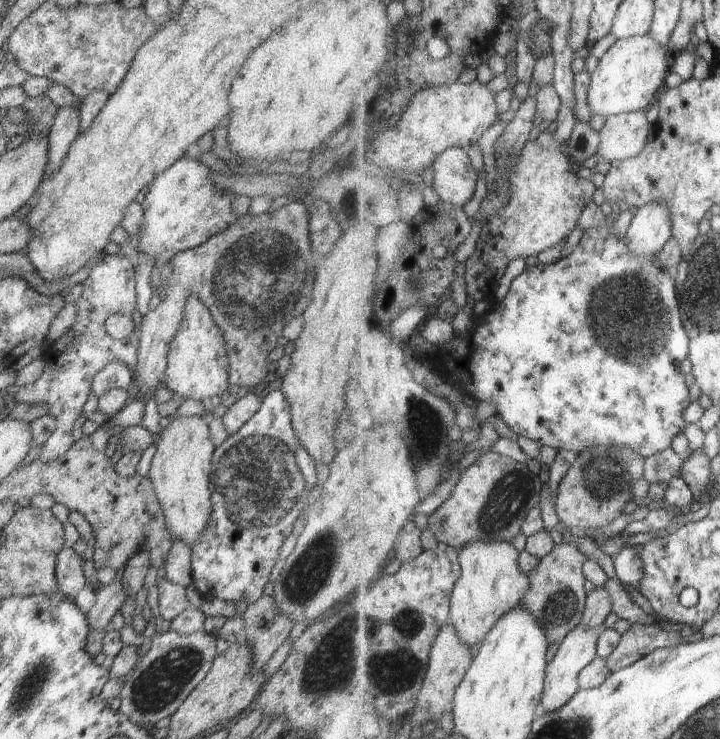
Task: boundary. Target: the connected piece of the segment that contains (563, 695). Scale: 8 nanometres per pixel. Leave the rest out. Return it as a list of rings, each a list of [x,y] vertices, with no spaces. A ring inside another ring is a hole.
[[[579,625],[561,644],[559,651],[549,664],[541,711],[556,712],[556,710],[564,708],[570,700],[577,696],[581,689],[581,672],[586,670],[599,657],[598,642],[601,641],[602,634],[606,630],[608,628],[605,625],[598,626],[598,628],[584,628],[584,626]]]

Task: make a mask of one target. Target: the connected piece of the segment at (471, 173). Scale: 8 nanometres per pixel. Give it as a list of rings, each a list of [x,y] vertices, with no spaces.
[[[449,148],[437,158],[432,168],[435,175],[434,188],[440,202],[452,202],[464,208],[474,198],[478,170],[467,149]]]

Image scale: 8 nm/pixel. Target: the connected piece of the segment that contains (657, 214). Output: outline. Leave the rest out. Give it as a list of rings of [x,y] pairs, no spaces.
[[[652,202],[635,214],[625,235],[636,256],[652,256],[666,248],[674,236],[674,214],[666,202]]]

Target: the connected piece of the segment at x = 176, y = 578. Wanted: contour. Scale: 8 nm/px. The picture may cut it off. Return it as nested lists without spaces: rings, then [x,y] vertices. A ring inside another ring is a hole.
[[[176,539],[172,542],[170,552],[165,560],[166,568],[161,573],[172,582],[183,587],[192,584],[191,572],[191,547]]]

